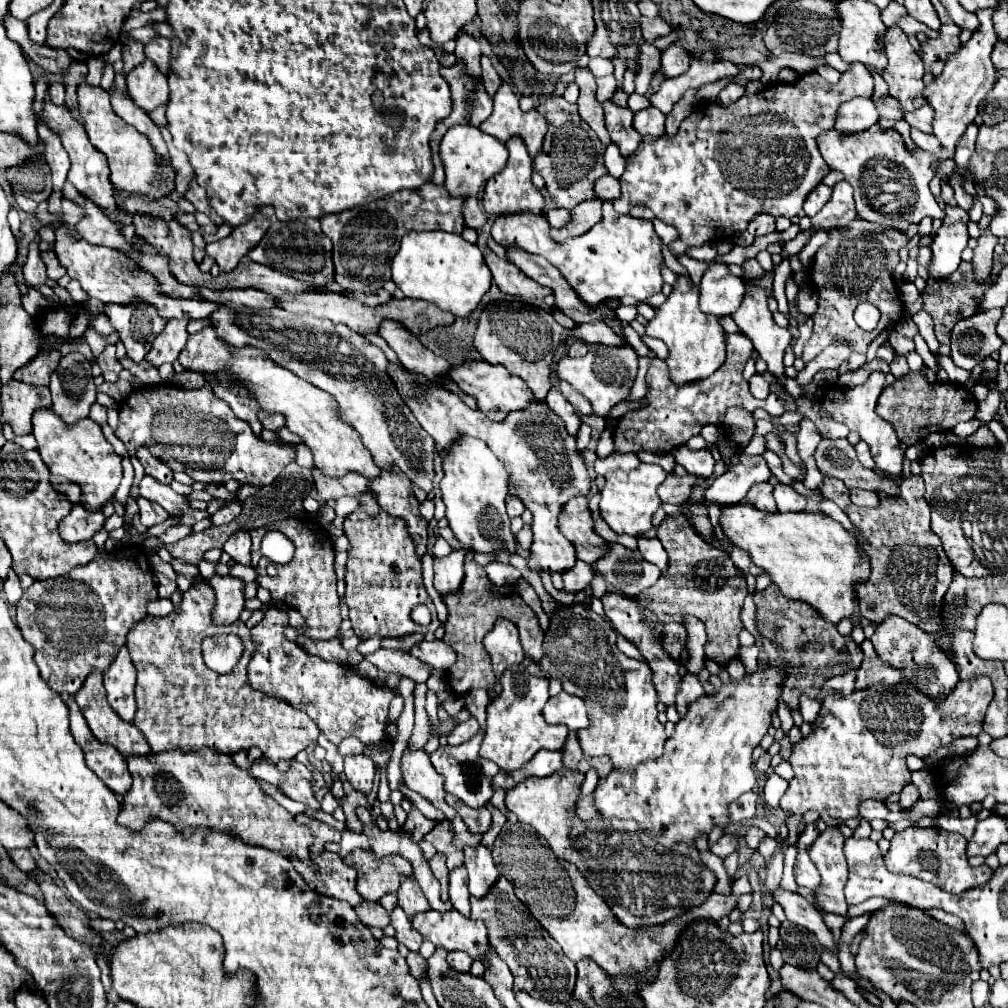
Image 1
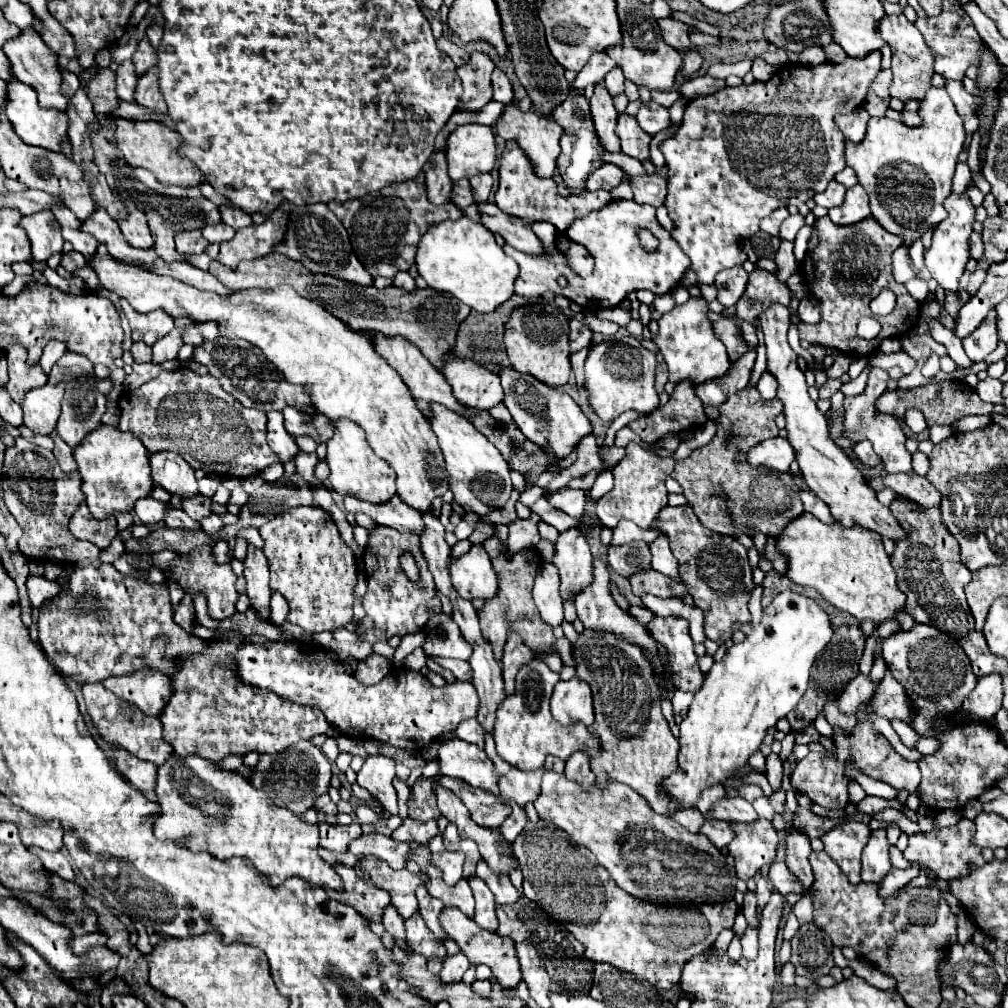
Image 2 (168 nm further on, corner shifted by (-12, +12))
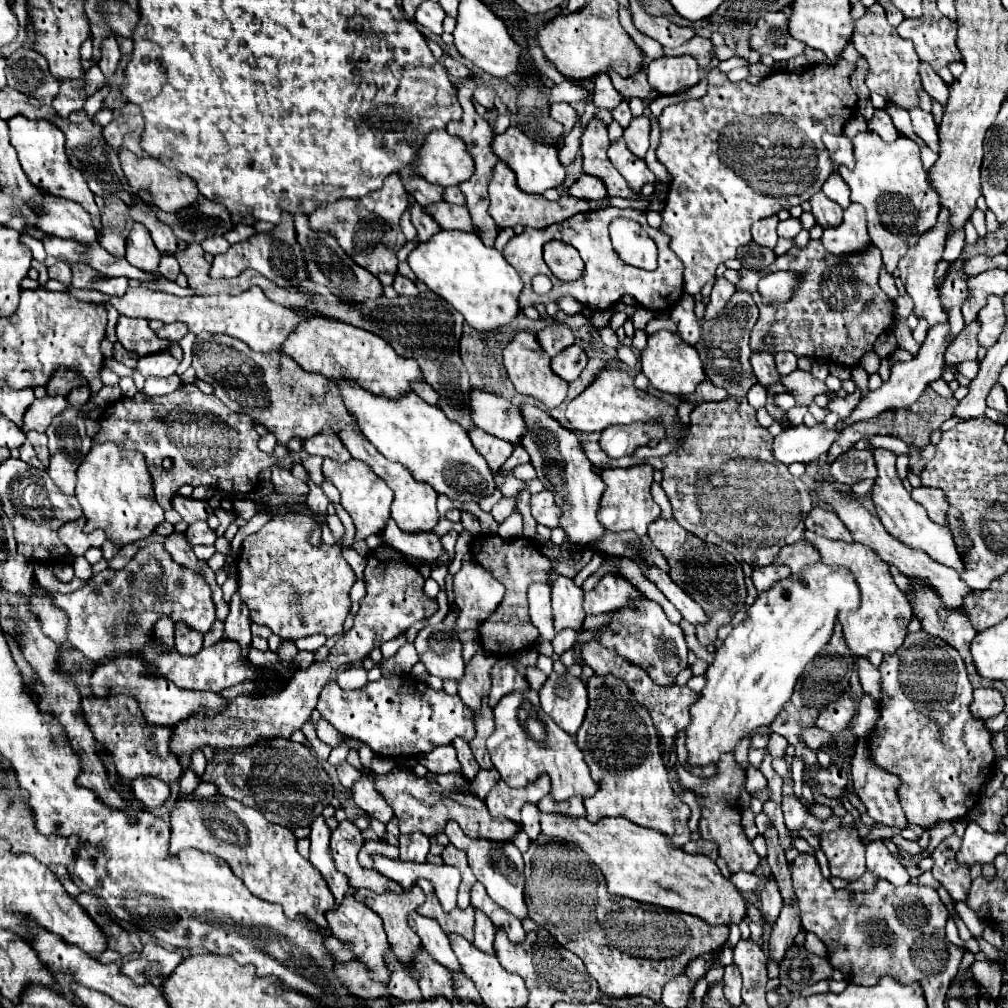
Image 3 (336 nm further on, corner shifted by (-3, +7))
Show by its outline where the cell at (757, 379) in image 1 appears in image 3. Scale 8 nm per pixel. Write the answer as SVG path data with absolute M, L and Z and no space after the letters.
M759 383L753 385L753 387L749 389L749 393L747 393L747 399L749 399L749 403L751 403L755 409L763 407L763 405L765 405L765 399L767 399L767 389L761 387Z

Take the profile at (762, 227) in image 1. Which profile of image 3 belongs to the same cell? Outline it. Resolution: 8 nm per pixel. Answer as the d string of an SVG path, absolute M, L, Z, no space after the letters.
M769 217L769 219L763 219L763 221L757 221L751 229L753 233L753 241L763 245L763 247L769 247L773 249L777 245L777 223L779 219L777 217Z

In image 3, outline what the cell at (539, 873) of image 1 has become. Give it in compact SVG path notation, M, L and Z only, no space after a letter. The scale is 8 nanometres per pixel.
M547 841L547 843L531 843L527 855L525 855L525 875L527 875L527 883L525 883L525 903L529 907L529 917L535 923L541 923L549 929L549 933L571 953L579 955L589 971L591 977L595 977L599 989L603 995L611 997L611 999L623 999L623 997L649 997L655 1003L661 1003L661 991L663 985L681 975L687 965L703 955L715 955L717 949L721 949L729 937L729 929L727 927L709 927L705 921L693 917L693 915L685 915L685 913L677 913L677 911L669 911L669 909L657 909L653 905L645 905L645 903L637 903L637 901L627 901L623 897L613 897L607 891L605 879L599 873L597 867L589 865L585 869L579 871L579 875L569 875L567 873L567 863L561 861L559 857L553 857L553 853L549 855L541 855L541 851L571 851L573 845L569 843L557 843L557 841Z

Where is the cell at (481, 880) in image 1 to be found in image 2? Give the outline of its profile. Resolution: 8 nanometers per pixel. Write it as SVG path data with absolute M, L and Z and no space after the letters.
M482 858L478 862L478 868L476 868L476 874L482 876L482 880L488 884L488 888L492 890L494 898L496 898L496 904L512 904L518 900L518 892L516 888L512 886L510 878L506 874L496 874L488 864L486 860Z

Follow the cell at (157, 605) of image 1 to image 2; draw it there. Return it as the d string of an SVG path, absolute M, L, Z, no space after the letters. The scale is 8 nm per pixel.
M184 594L184 598L180 600L178 606L172 608L174 610L174 622L178 626L182 626L186 632L192 634L192 616L194 616L194 604L192 604L192 596Z

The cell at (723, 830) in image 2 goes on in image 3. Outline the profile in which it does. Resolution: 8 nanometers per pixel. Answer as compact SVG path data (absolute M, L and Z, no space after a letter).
M699 839L699 841L689 841L689 843L685 843L681 849L685 849L687 853L701 853L701 855L705 855L705 857L709 857L709 859L717 859L717 847L713 845L713 843L709 843L709 841L705 841L705 839Z

